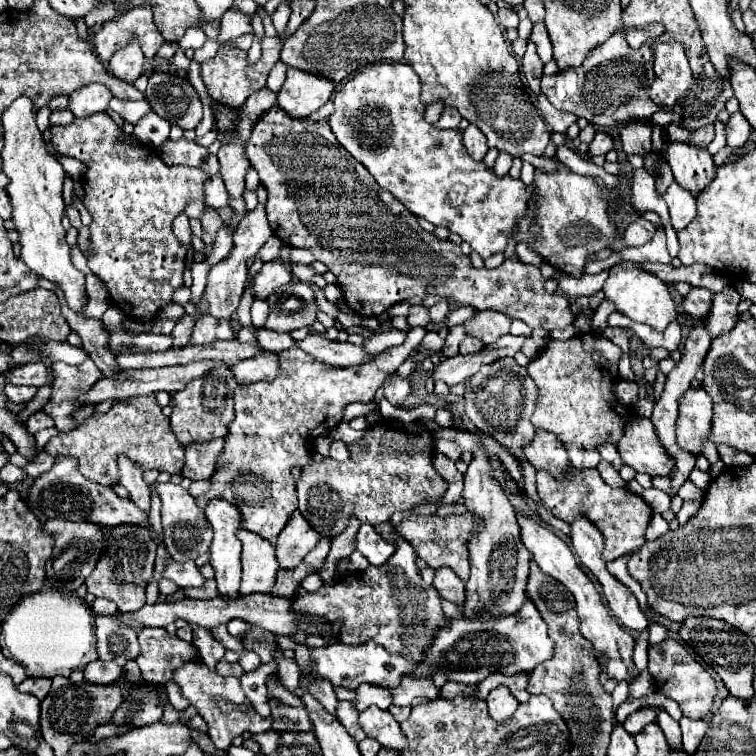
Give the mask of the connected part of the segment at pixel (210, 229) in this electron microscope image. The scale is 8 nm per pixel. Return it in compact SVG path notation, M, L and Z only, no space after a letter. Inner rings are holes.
M205 207L205 215L201 217L201 225L203 225L203 229L205 229L205 237L203 237L203 241L205 241L205 245L207 245L203 257L207 257L209 251L211 251L213 241L215 241L215 233L217 233L217 229L223 225L223 221L221 221L217 209L213 209L213 207Z

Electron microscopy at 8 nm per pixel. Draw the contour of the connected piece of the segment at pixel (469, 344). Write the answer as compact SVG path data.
M465 337L461 341L461 347L459 347L459 353L467 355L467 353L475 353L475 351L481 351L485 345L481 341L477 341L477 337Z

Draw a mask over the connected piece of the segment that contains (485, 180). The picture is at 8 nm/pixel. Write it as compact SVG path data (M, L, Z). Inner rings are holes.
M407 63L373 65L339 85L331 101L335 111L329 115L329 125L337 141L351 153L351 157L367 167L379 187L393 193L413 215L425 217L429 223L447 227L449 231L461 235L461 239L467 241L483 259L505 249L511 227L527 211L525 183L509 175L497 177L483 161L471 159L459 129L437 129L425 121L423 113L427 105L421 101L421 79Z

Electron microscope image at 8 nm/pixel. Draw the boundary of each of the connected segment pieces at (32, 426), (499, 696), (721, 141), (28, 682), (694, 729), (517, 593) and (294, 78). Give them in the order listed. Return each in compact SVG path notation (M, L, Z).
M37 411L37 413L33 413L29 419L27 419L27 431L29 433L37 433L37 431L41 431L41 429L47 429L47 427L53 427L55 423L53 423L53 419L47 415L47 413L43 413L43 411Z
M501 685L501 687L495 687L495 689L489 693L487 705L489 705L489 715L491 715L495 721L501 723L501 721L509 719L509 717L515 713L519 701L511 695L511 691L509 691L505 685Z
M718 119L714 122L715 138L707 147L707 150L711 155L715 155L719 150L726 146L726 133L725 125Z
M27 677L17 689L21 689L23 693L33 693L35 697L43 699L49 689L51 689L51 679L45 679L45 677Z
M681 717L679 721L681 731L683 731L683 749L687 755L693 755L707 731L707 723L705 721L695 721L689 717Z
M483 449L475 451L473 459L465 473L462 497L469 511L485 517L485 527L473 530L469 539L469 561L471 561L471 577L467 581L467 601L469 607L477 605L477 601L485 601L489 609L495 613L517 613L525 601L525 587L529 577L529 561L531 555L519 539L519 525L515 519L515 511L499 485L492 477L491 459L483 453Z
M289 67L287 79L277 93L277 105L289 117L309 117L313 111L317 111L329 101L333 89L335 85L331 81Z

